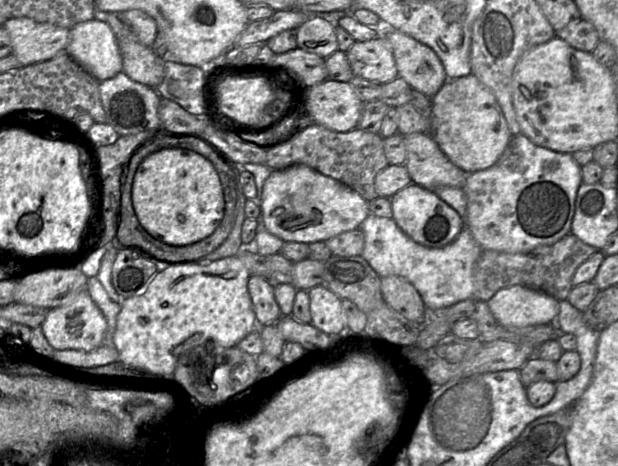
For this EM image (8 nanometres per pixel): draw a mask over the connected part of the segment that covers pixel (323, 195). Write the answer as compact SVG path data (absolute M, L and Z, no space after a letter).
M304 164L272 170L264 182L259 200L265 229L284 242L327 241L341 233L359 229L370 214L360 194L345 184Z

